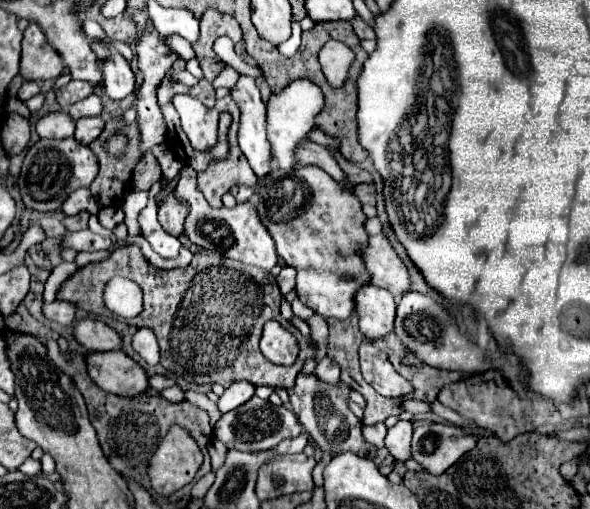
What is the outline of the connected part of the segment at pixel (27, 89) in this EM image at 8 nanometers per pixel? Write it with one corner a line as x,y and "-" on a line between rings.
24,82
24,84
22,84
22,88
20,88
20,92
18,92
18,98
20,98
22,102
26,102
28,98
36,96
38,92
40,92
38,82

